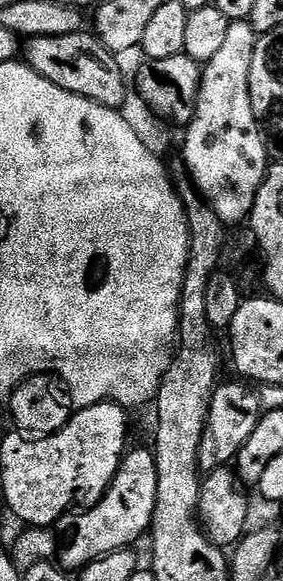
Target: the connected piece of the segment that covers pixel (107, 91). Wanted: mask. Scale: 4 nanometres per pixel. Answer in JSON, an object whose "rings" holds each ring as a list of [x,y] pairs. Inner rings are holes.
{"rings":[[[80,32],[69,36],[32,38],[25,46],[25,61],[33,68],[33,72],[57,84],[57,88],[99,102],[111,110],[119,110],[127,98],[129,82],[128,79],[127,82],[123,79],[123,70],[119,67],[120,59],[106,50],[94,33]]]}

